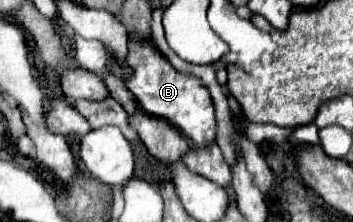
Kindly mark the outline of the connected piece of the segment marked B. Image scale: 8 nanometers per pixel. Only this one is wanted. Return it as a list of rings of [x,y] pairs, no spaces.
[[[130,36],[130,54],[124,64],[134,70],[134,74],[126,80],[126,86],[132,90],[144,112],[168,120],[178,132],[182,132],[182,136],[188,136],[198,148],[210,148],[212,144],[216,144],[214,104],[200,80],[176,72],[176,68],[172,68],[158,50],[154,50],[146,42],[140,42],[134,36]]]

